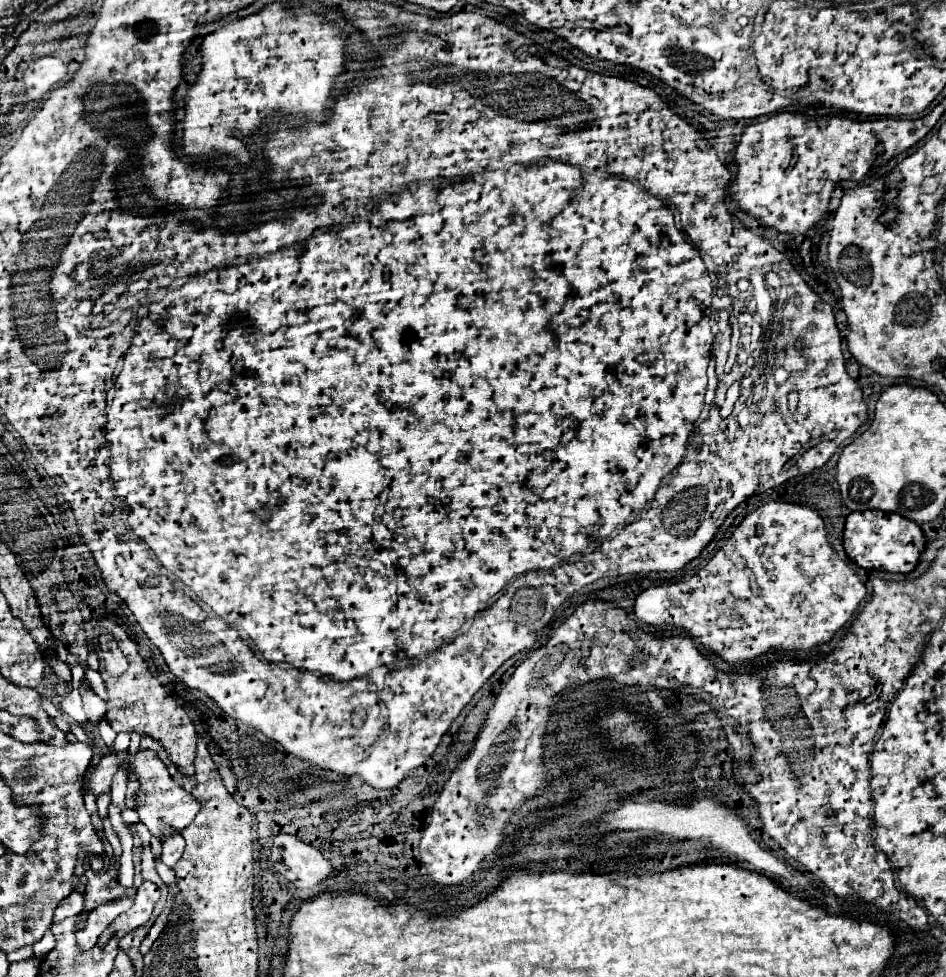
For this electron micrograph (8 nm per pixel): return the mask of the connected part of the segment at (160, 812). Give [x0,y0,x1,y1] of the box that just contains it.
[128,750,198,836]

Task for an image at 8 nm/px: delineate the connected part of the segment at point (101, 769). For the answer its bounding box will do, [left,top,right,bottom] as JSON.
[86,754,118,796]

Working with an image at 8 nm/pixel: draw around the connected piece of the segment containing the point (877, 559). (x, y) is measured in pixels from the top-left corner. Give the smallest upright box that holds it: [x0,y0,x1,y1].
[844,510,926,574]

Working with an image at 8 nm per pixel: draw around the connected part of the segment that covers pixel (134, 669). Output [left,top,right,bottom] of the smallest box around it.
[106,666,196,776]

